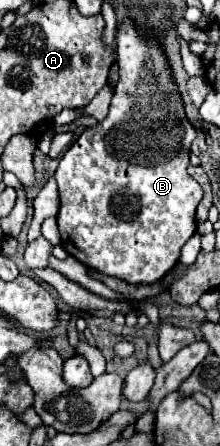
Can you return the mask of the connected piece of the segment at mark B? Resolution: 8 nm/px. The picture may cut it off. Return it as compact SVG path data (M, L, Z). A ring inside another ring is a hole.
M124 20L124 24L118 26L116 42L118 42L118 48L116 48L118 60L116 62L120 66L120 80L114 86L114 96L112 96L110 112L108 112L108 116L96 128L86 128L80 134L80 138L60 158L56 174L54 174L54 178L58 182L58 190L60 190L60 212L58 212L56 220L58 220L58 228L60 228L62 246L64 246L64 250L70 256L74 256L76 260L80 260L82 264L88 264L90 268L96 268L96 270L104 272L108 276L116 276L116 278L120 278L120 280L124 280L128 284L152 284L152 282L158 282L160 278L164 278L164 274L168 274L176 266L176 262L180 258L182 246L196 232L194 212L196 212L196 206L198 206L198 202L202 198L202 188L186 172L188 162L190 162L188 154L190 154L190 144L194 140L194 128L186 120L186 114L184 114L184 108L182 108L182 100L180 100L180 94L178 94L178 90L176 90L176 86L172 82L166 58L164 58L164 54L160 54L158 46L152 46L152 38L146 38L146 32L138 30L130 20Z

